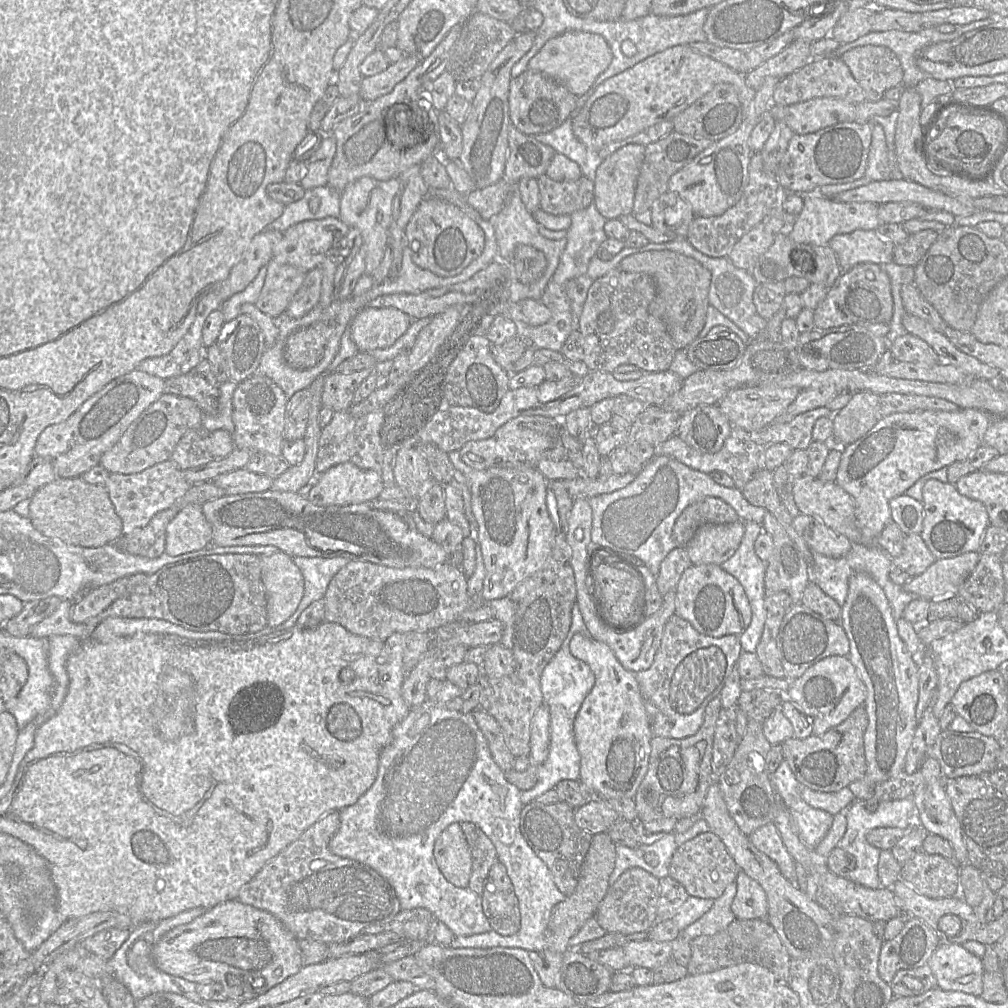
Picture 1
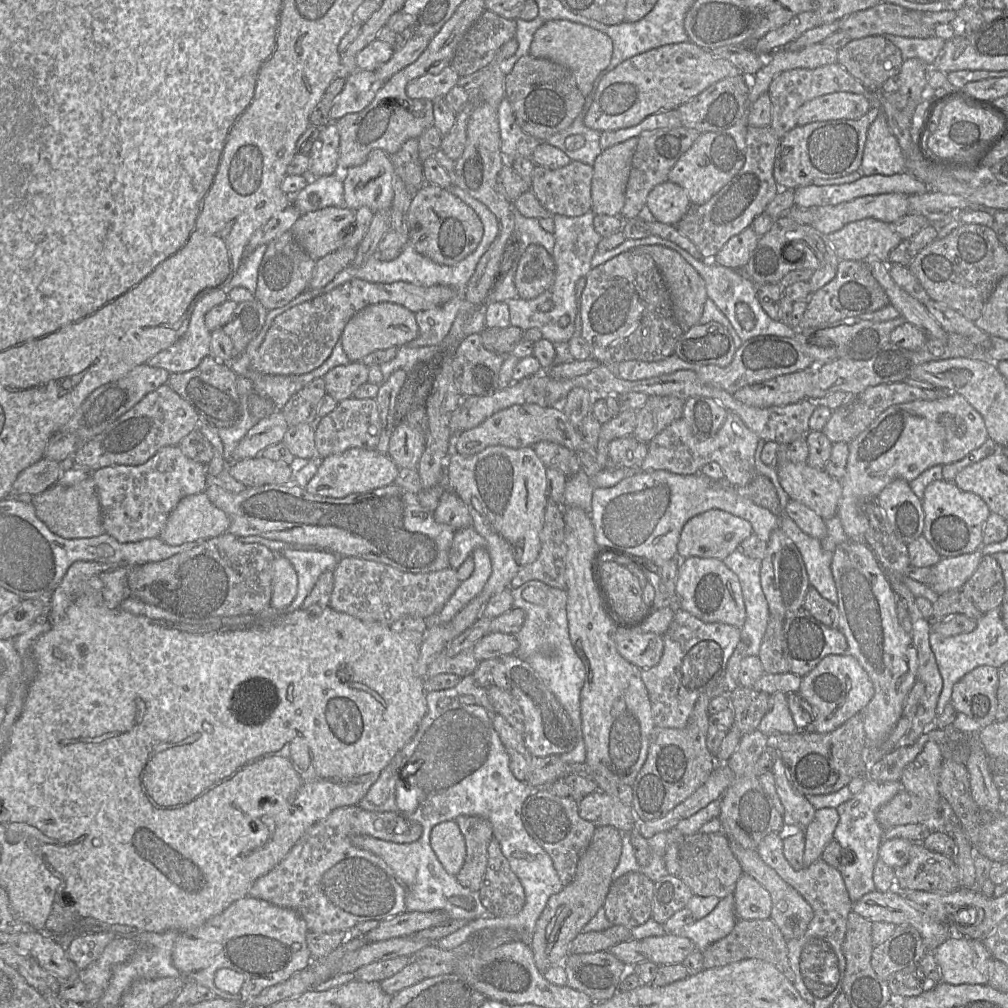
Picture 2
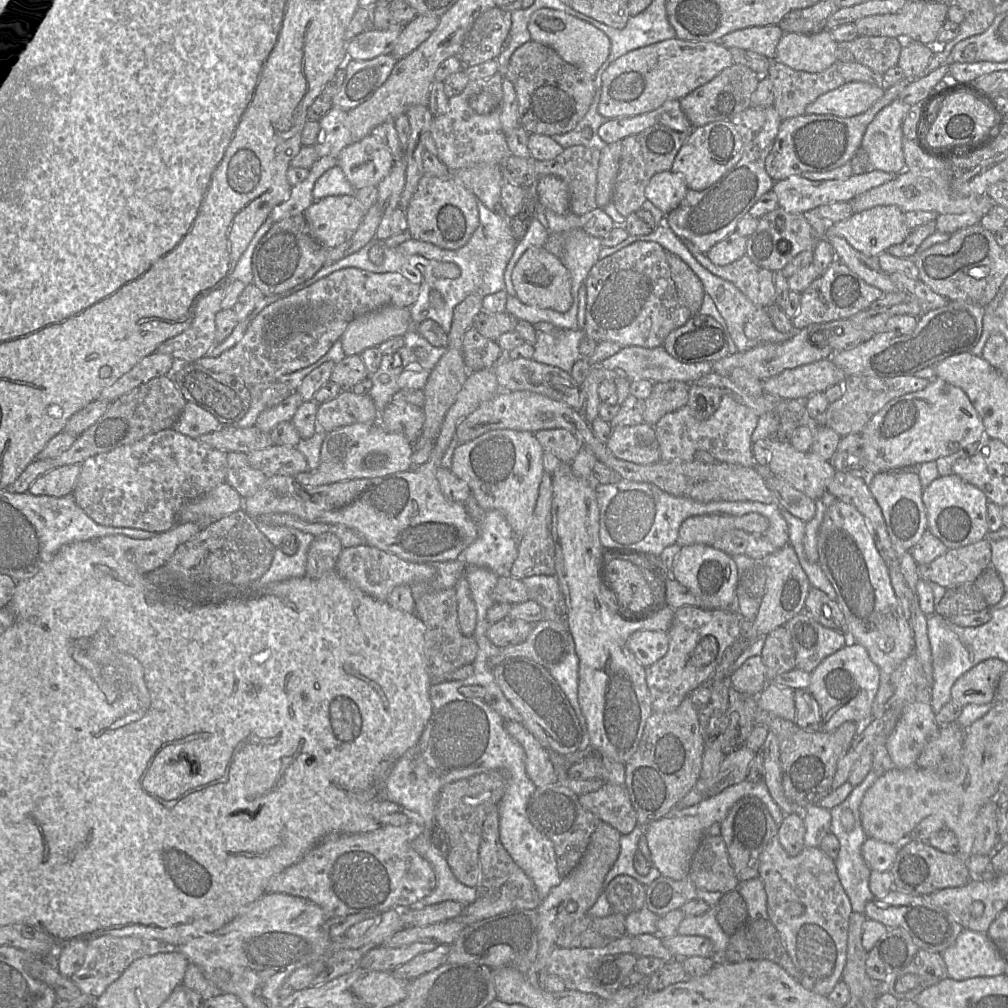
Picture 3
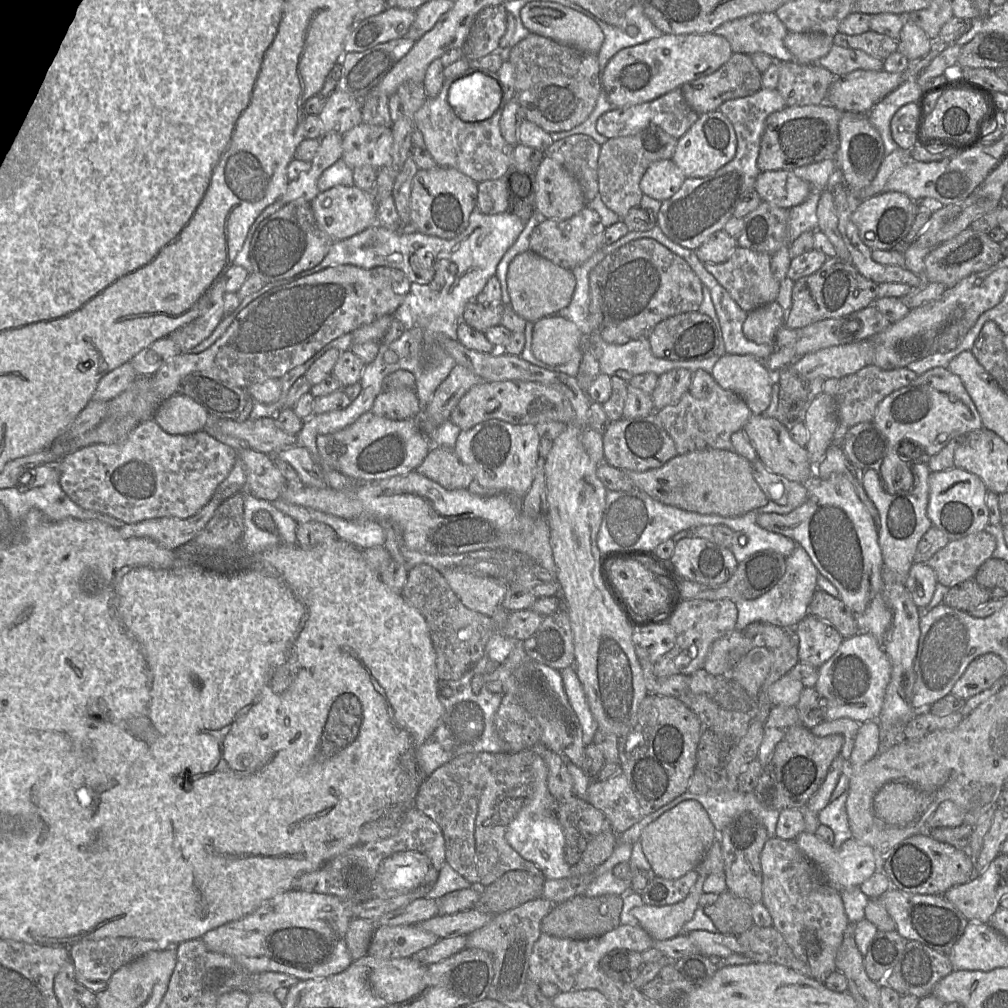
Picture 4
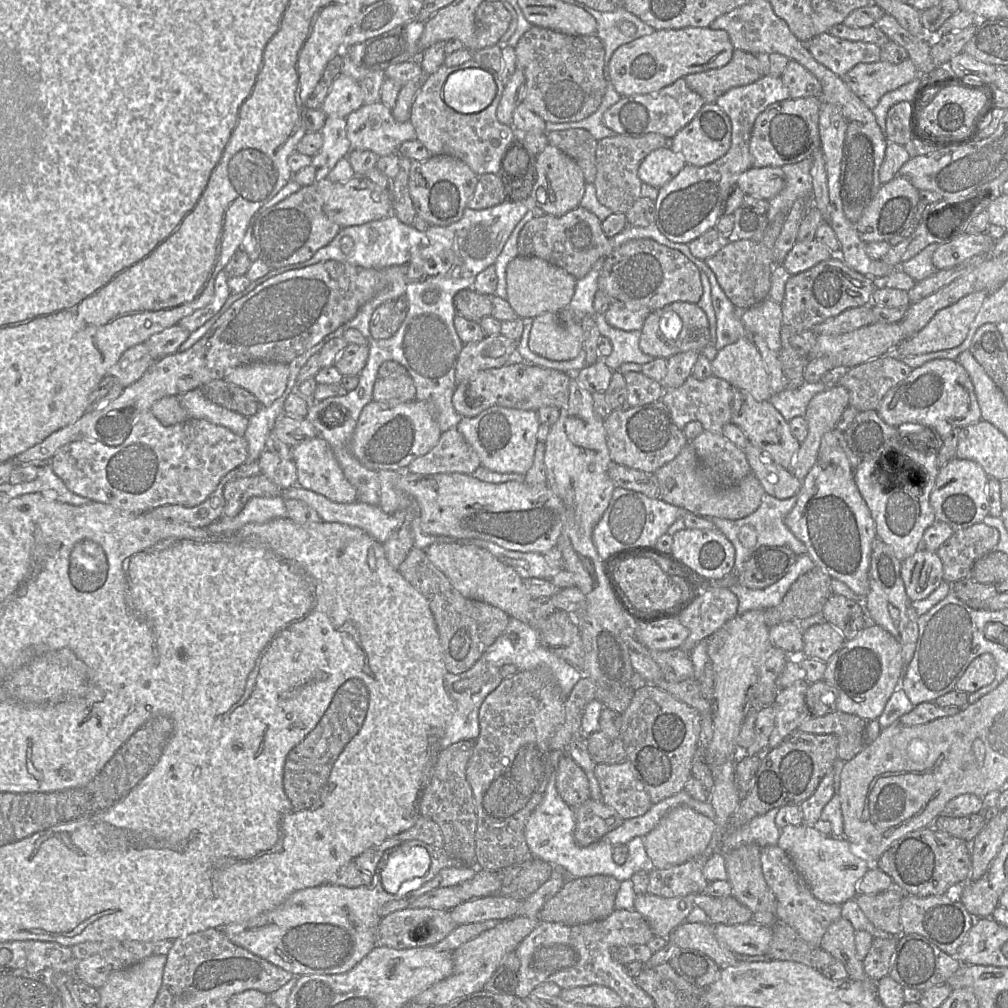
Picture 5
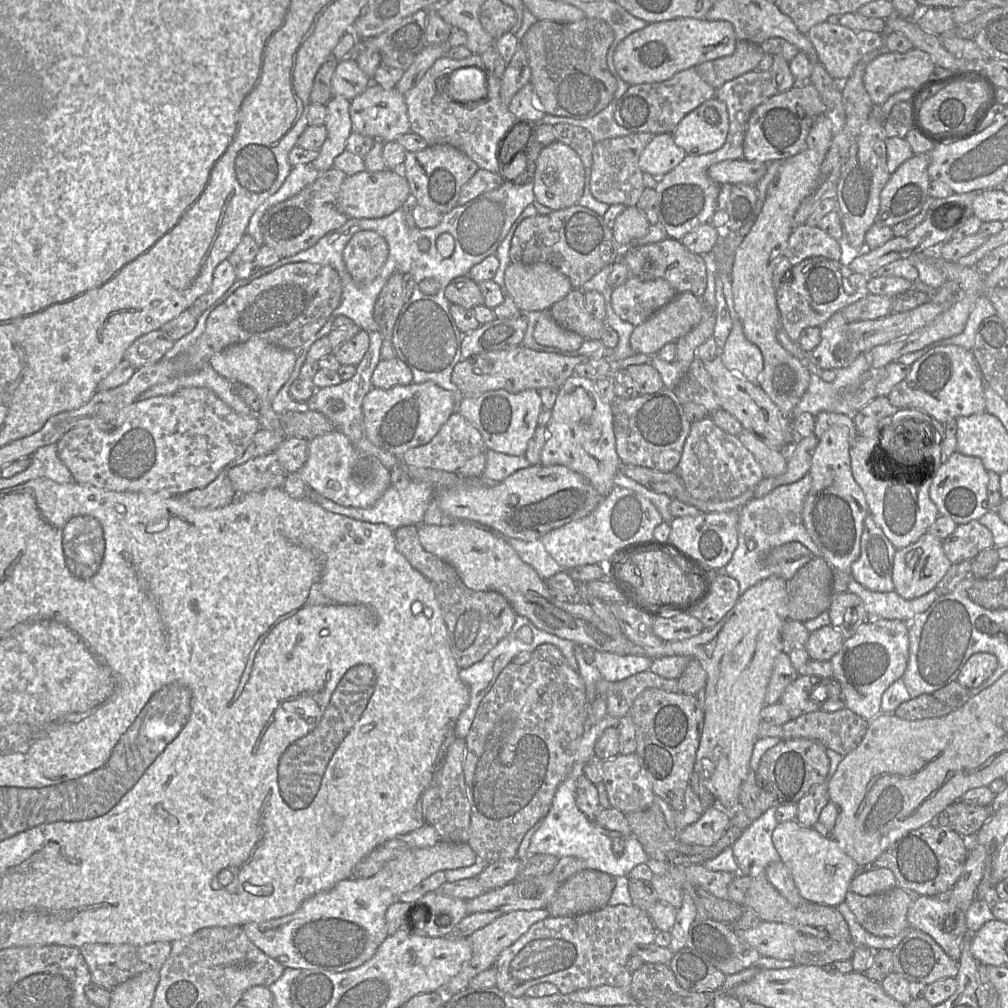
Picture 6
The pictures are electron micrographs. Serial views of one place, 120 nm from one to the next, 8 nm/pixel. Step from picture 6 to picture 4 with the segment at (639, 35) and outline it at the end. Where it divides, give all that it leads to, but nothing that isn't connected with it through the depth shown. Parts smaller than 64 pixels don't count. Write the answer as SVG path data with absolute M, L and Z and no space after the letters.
M713 32L701 34L667 34L617 52L606 65L602 88L614 108L652 101L685 83L707 76L724 63L733 52L723 36Z

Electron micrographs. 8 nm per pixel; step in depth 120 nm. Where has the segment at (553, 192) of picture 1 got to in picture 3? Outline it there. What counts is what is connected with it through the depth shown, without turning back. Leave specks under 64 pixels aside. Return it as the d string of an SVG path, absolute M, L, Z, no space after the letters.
M575 145L564 148L556 158L536 161L537 178L554 175L562 179L570 193L570 212L583 215L597 208L597 172L601 150Z

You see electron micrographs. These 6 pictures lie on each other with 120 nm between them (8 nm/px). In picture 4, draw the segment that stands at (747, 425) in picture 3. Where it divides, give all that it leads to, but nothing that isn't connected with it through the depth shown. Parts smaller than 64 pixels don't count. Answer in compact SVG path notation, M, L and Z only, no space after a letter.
M716 384L706 398L697 399L688 391L677 404L656 411L656 415L673 439L677 454L681 455L689 451L688 445L694 438L703 439L713 449L732 450L731 435L743 429L752 412L737 393Z

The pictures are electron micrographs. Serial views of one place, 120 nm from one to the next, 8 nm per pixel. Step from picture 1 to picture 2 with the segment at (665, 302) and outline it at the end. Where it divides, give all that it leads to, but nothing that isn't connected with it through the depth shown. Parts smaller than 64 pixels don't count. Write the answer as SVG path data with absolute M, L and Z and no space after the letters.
M661 245L639 246L632 249L636 254L648 254L658 267L669 291L673 315L683 333L699 324L708 299L705 282L701 275L678 252Z

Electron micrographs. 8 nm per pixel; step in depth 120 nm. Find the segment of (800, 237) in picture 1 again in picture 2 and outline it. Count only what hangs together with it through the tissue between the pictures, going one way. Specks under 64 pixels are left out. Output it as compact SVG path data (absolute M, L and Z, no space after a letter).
M885 193L858 197L834 206L819 206L811 226L827 236L848 223L865 218L893 223L908 214L908 196L902 193Z

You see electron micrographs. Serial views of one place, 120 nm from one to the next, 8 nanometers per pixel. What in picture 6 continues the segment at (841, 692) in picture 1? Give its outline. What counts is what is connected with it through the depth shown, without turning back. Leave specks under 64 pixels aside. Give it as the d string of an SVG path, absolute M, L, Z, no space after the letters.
M898 619L867 621L856 633L845 639L841 650L830 660L833 678L838 681L845 696L845 707L866 720L872 720L881 713L882 695L896 680L900 679L909 658L908 623Z

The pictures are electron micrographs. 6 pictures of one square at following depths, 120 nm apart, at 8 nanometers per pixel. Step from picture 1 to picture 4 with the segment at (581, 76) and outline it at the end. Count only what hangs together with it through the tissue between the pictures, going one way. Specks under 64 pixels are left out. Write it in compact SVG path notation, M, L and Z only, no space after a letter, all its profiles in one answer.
M531 1L521 9L521 19L531 33L551 38L586 53L598 54L604 42L603 31L593 19L556 2Z

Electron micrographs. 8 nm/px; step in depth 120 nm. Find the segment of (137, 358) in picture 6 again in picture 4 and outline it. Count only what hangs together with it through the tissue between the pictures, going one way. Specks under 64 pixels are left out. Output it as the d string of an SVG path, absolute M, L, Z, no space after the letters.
M126 362L105 374L98 382L92 399L109 402L125 391L138 377L132 364Z

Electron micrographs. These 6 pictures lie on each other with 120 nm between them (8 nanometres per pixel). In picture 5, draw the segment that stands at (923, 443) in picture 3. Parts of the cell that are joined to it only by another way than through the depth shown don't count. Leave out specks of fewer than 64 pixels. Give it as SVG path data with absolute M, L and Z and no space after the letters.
M934 359L912 370L910 375L892 387L882 399L877 412L889 425L920 424L944 441L953 428L962 428L979 422L981 410L972 380L956 360Z

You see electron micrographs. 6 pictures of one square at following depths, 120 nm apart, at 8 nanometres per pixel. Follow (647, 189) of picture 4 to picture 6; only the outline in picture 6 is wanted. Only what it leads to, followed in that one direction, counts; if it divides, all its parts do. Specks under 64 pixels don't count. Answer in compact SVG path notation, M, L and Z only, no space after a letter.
M672 133L656 134L642 151L639 166L643 172L660 178L678 166L686 155L675 144Z

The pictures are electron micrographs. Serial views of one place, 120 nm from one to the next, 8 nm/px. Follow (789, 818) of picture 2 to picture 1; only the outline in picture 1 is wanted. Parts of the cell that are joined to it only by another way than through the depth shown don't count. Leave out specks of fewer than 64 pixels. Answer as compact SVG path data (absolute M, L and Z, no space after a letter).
M801 795L793 800L788 811L800 839L809 848L815 849L830 830L833 815L811 807L802 799Z

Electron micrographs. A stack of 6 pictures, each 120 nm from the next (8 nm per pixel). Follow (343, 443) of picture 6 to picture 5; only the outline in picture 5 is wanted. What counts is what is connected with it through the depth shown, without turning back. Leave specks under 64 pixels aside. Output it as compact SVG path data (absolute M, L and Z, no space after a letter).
M320 436L292 446L292 460L297 468L297 485L312 490L331 501L353 503L357 500L356 489L345 478L331 446Z

